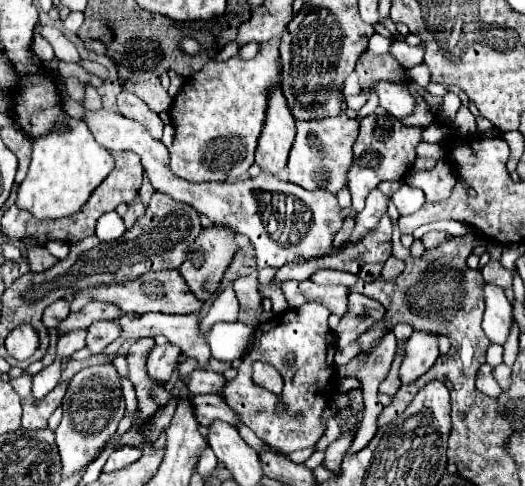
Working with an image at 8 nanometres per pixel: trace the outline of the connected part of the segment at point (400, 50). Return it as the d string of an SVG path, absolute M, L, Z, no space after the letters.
M396 39L390 47L390 55L406 69L418 65L422 61L422 55L424 55L424 45L420 47L410 47L404 39Z

